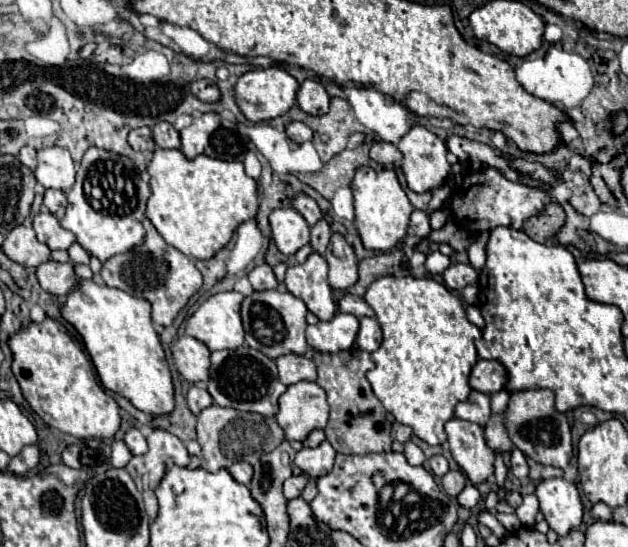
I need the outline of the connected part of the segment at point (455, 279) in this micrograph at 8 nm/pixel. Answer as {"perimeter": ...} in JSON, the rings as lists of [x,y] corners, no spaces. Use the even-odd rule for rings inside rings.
{"perimeter":[[[455,263],[443,271],[443,281],[445,281],[447,289],[461,291],[467,285],[477,285],[477,271],[471,265]]]}

